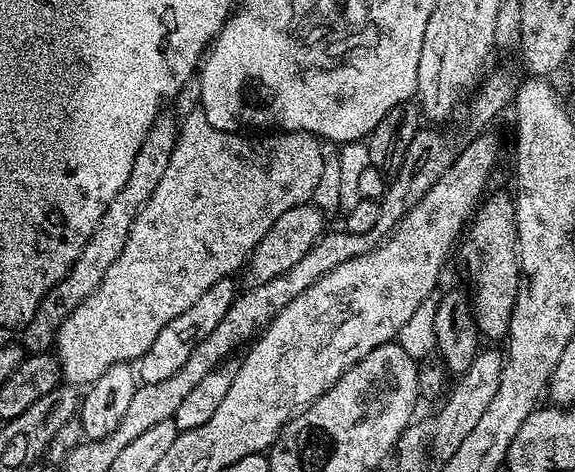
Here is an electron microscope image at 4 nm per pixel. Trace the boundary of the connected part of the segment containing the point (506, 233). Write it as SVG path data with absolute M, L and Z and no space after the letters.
M508 194L493 195L487 199L472 216L473 228L470 229L469 240L465 243L465 263L469 266L470 277L473 278L471 308L477 331L484 338L486 335L489 339L504 340L509 333L513 306L519 298L519 244L514 223L514 200Z

